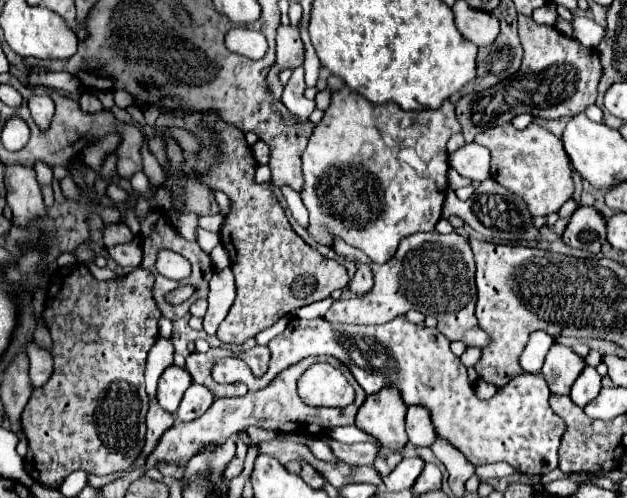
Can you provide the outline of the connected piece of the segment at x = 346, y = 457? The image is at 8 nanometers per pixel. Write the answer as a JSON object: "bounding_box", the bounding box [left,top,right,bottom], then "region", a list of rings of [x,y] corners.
{"bounding_box":[328,440,378,466],"region":[[[328,440],[328,446],[338,460],[342,460],[350,466],[372,464],[374,456],[378,452],[378,448],[374,444],[340,444],[336,440]]]}

